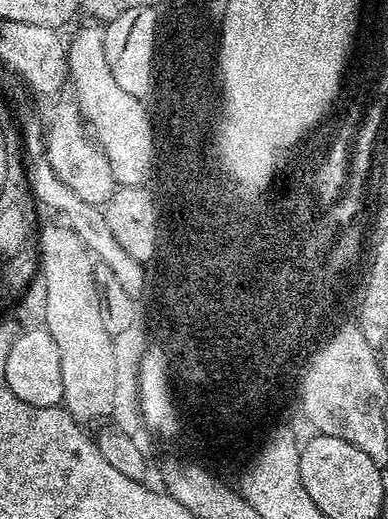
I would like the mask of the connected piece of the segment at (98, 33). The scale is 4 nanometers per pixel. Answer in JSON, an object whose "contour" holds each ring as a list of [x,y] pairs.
{"contour":[[[89,23],[86,29],[81,29],[74,39],[73,45],[68,46],[69,77],[72,78],[72,86],[77,87],[77,98],[75,104],[85,119],[85,124],[97,146],[107,155],[107,163],[111,163],[111,171],[115,179],[122,186],[143,186],[146,174],[149,174],[150,160],[150,137],[149,125],[146,124],[147,113],[145,113],[139,99],[132,96],[128,88],[111,71],[107,63],[107,47],[105,46],[105,30],[100,24]]]}

